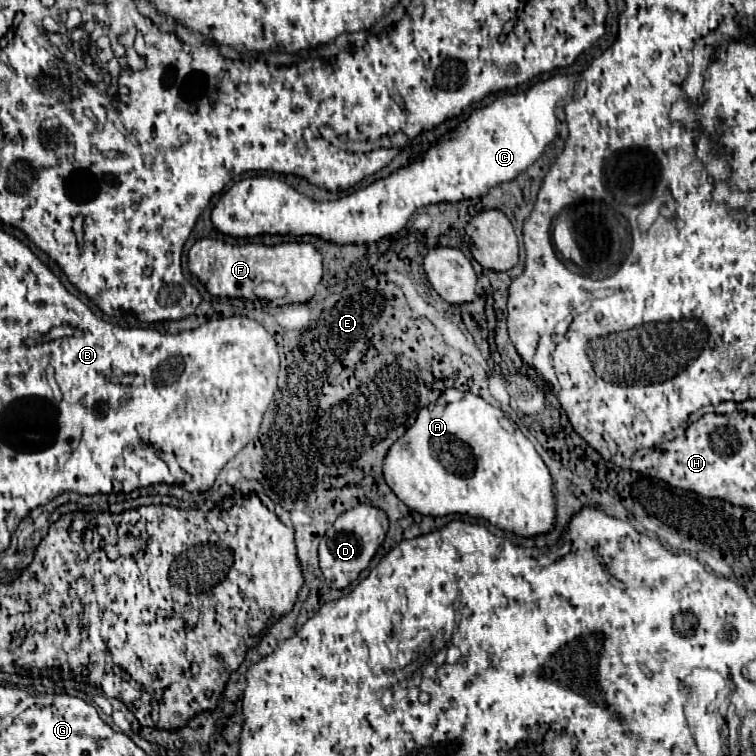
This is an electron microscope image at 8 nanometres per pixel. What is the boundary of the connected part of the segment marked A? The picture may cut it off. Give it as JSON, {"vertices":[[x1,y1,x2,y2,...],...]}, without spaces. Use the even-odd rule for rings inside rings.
{"vertices":[[447,389,435,403,421,409,415,423,389,449,383,461,383,475,393,493,409,509,421,515,443,517,449,513,461,513,481,517,499,529,513,531,523,537,547,533,555,523,551,475,533,443,501,409,495,409,485,399,469,391]]}

